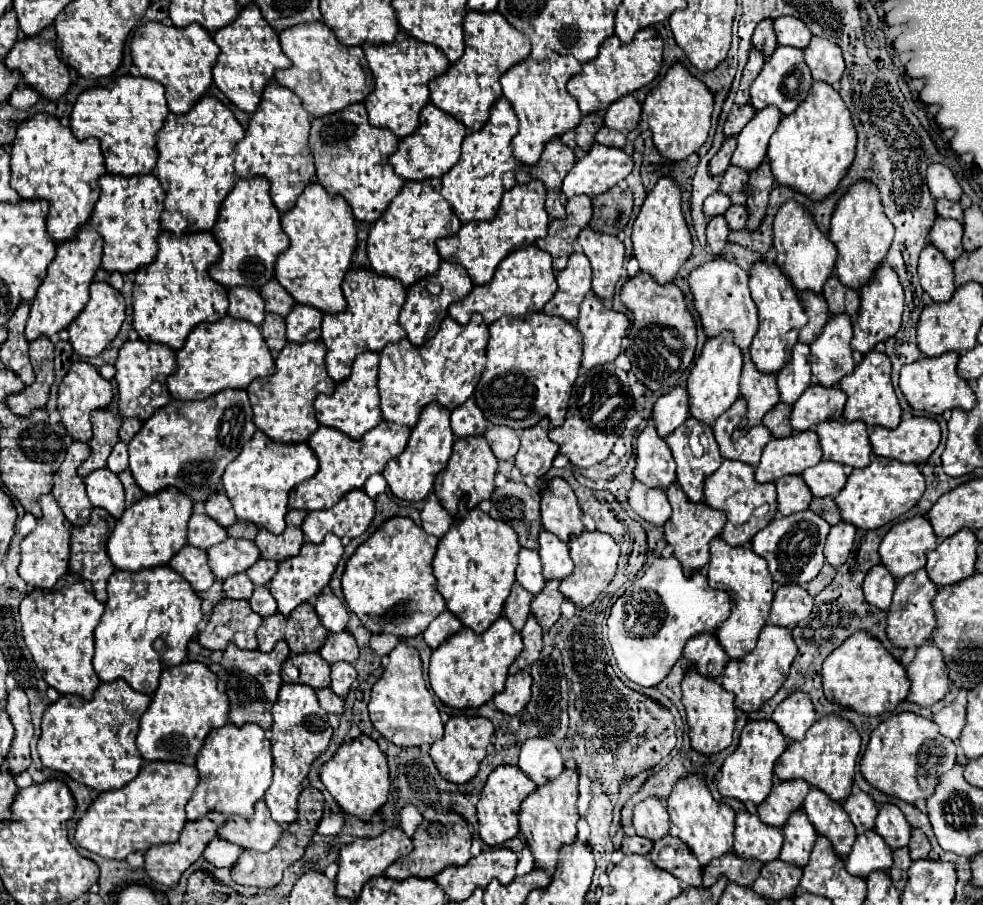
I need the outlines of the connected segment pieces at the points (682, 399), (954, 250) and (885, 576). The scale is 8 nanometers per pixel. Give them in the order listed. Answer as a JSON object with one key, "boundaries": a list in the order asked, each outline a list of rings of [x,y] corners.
{"boundaries":[[[[676,386],[658,398],[658,402],[654,404],[652,418],[656,420],[656,428],[660,430],[662,436],[668,436],[668,432],[684,424],[684,420],[690,416],[688,406],[690,400],[688,390],[684,386]]],[[[938,216],[932,230],[930,230],[930,242],[950,260],[954,262],[962,252],[962,224],[952,218]]],[[[884,564],[874,566],[866,574],[866,578],[862,582],[864,598],[868,600],[868,604],[872,604],[876,608],[882,608],[882,610],[888,610],[892,594],[894,594],[894,588],[896,588],[896,580],[890,574],[890,570],[884,568]]]]}

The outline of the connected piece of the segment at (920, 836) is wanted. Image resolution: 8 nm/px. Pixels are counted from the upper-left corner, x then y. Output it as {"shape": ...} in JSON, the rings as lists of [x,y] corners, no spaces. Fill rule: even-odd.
{"shape":[[[912,828],[912,840],[910,840],[908,848],[910,848],[912,860],[916,860],[920,856],[928,856],[930,854],[930,840],[924,832],[920,832],[920,828]]]}

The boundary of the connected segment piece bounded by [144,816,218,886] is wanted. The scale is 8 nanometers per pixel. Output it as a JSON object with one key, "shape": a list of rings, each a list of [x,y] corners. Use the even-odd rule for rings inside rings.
{"shape":[[[198,818],[194,822],[186,822],[180,832],[178,842],[172,844],[156,844],[146,850],[146,872],[148,876],[164,886],[174,886],[184,870],[192,862],[196,862],[206,844],[216,836],[218,826],[210,818]]]}

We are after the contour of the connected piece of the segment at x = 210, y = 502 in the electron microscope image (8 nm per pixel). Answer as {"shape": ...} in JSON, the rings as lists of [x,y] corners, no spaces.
{"shape":[[[220,490],[212,492],[204,500],[204,510],[212,520],[222,524],[224,528],[232,526],[232,522],[236,522],[236,514],[232,510],[232,504],[230,504],[230,498],[226,496],[226,492],[220,492]]]}

